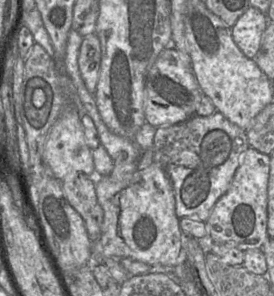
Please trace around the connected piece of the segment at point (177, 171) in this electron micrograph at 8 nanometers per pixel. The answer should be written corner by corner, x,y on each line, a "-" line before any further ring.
218,111
210,116
194,114
181,123
157,127
153,140
153,160
171,181
177,217
206,222
218,199
228,190
248,148
245,129

